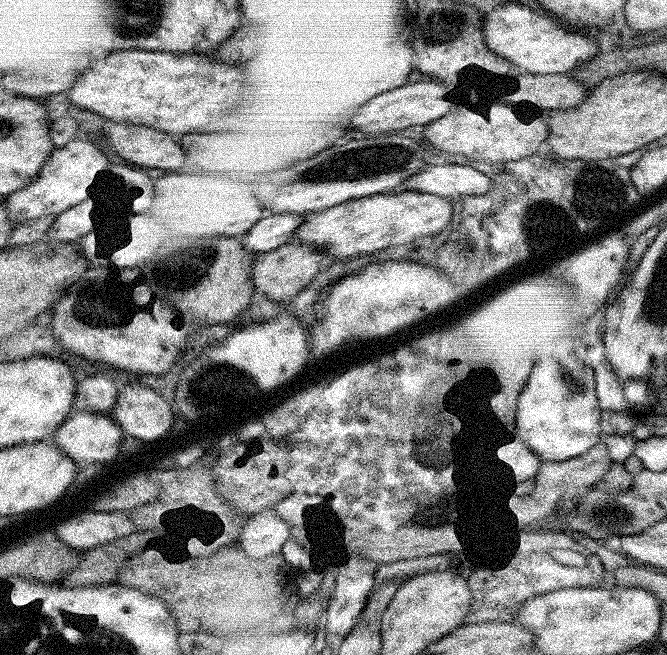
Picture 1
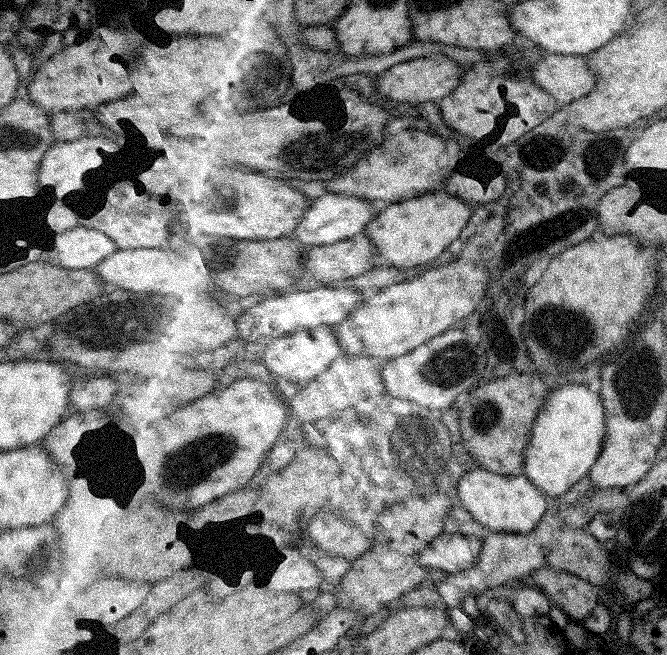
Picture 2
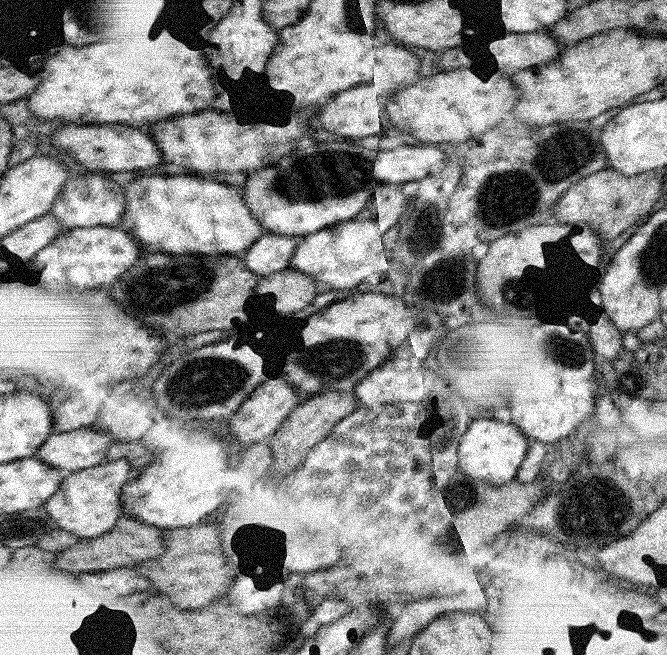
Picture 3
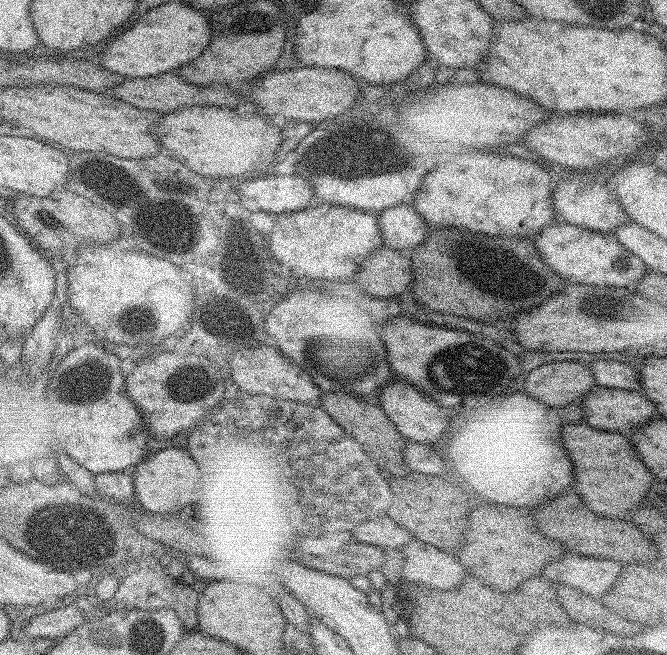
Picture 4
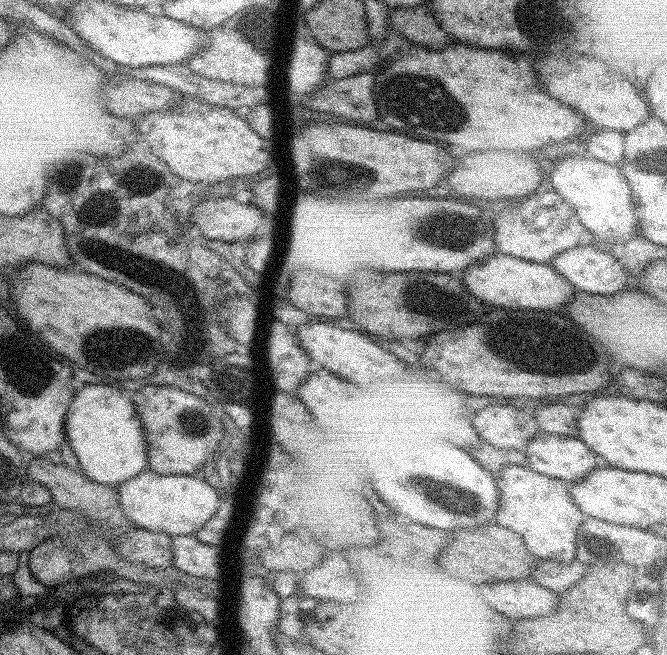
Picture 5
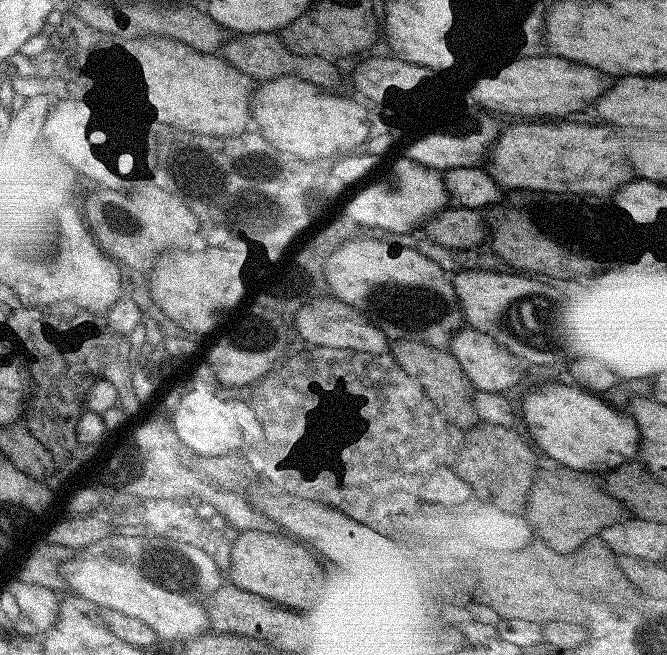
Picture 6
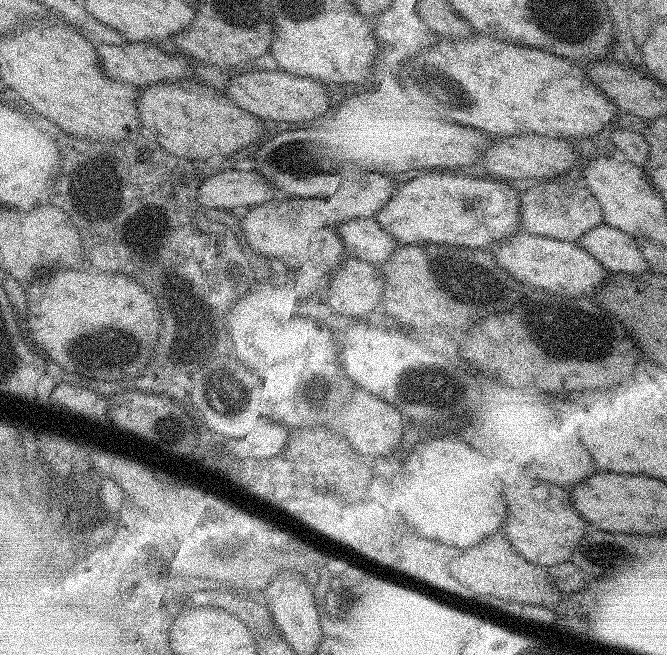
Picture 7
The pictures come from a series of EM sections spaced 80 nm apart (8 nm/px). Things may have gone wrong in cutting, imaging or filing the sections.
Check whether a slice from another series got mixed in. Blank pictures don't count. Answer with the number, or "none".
none

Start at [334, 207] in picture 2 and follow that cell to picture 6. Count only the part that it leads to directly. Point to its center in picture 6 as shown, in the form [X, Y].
[473, 188]

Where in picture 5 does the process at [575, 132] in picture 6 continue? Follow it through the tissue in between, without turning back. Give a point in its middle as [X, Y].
[439, 236]

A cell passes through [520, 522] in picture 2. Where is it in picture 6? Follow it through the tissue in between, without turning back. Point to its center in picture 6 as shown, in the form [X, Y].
[208, 424]

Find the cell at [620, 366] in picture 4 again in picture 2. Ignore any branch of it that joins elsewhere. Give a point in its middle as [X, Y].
[89, 393]

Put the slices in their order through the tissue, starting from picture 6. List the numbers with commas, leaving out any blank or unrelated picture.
6, 4, 3, 1, 7, 5, 2

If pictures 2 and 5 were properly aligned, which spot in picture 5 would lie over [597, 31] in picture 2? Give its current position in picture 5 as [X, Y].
[88, 36]

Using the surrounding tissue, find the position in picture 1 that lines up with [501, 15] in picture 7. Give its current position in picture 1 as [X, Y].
[199, 24]

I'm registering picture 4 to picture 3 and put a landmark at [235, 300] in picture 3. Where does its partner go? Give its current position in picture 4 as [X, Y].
[421, 278]

